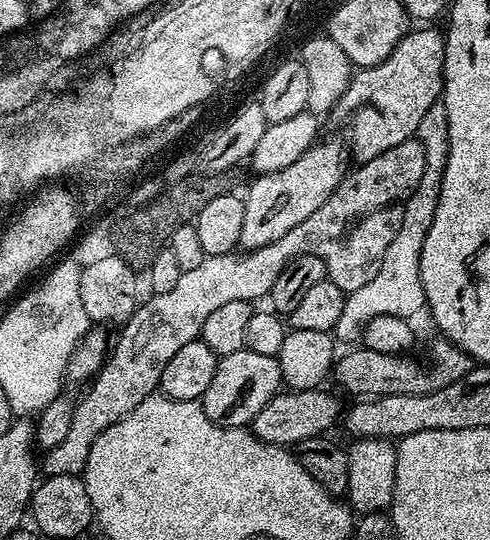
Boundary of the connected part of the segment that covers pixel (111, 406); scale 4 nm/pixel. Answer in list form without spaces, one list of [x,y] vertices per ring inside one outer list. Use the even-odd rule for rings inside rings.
[[[416,137],[400,141],[400,145],[380,153],[380,157],[372,157],[372,161],[357,164],[342,178],[332,197],[328,197],[328,201],[324,201],[324,205],[320,205],[320,209],[316,209],[312,217],[300,221],[296,229],[288,229],[288,233],[284,233],[280,241],[272,241],[272,245],[264,245],[264,249],[245,253],[208,255],[196,269],[183,271],[180,281],[176,281],[176,286],[168,289],[168,293],[151,294],[147,303],[146,300],[139,302],[132,317],[121,324],[119,331],[122,332],[119,333],[118,340],[113,340],[112,350],[105,365],[85,388],[86,396],[74,403],[72,429],[68,429],[68,437],[64,437],[64,441],[60,441],[60,445],[56,445],[51,451],[45,452],[46,460],[41,460],[40,463],[41,474],[81,476],[86,469],[88,453],[92,445],[97,443],[98,436],[107,431],[113,423],[119,423],[124,416],[132,413],[132,409],[136,409],[140,401],[159,390],[164,365],[168,365],[168,361],[172,361],[172,356],[183,345],[188,345],[188,341],[201,336],[204,321],[208,321],[212,312],[220,309],[220,305],[255,301],[254,299],[265,300],[276,277],[280,277],[284,265],[288,265],[288,261],[292,261],[298,255],[320,257],[320,261],[324,261],[326,266],[327,276],[341,291],[349,293],[360,289],[360,285],[368,285],[368,281],[376,277],[380,261],[384,261],[384,253],[388,253],[388,245],[392,245],[392,237],[396,237],[396,229],[400,229],[406,202],[408,197],[412,197],[416,185],[420,185],[420,177],[424,177],[424,145]]]

